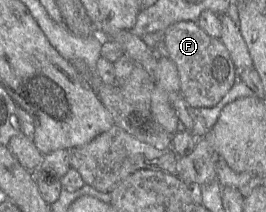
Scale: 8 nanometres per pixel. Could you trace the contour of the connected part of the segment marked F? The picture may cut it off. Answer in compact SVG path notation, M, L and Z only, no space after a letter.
M181 21L164 30L163 46L176 64L180 78L180 95L193 108L216 105L237 80L236 67L220 38L207 34L197 22Z

